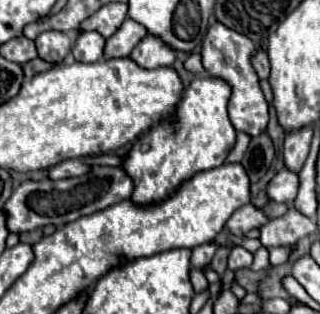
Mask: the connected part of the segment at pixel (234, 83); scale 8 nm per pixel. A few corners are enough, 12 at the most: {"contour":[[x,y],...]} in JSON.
{"contour":[[214,22],[204,68],[232,86],[228,114],[250,138],[266,132],[268,102],[250,66],[254,42]]}

